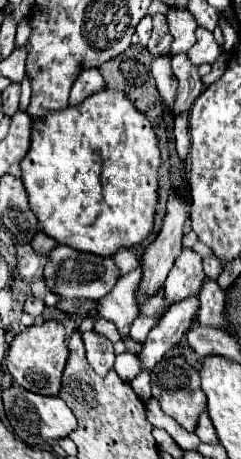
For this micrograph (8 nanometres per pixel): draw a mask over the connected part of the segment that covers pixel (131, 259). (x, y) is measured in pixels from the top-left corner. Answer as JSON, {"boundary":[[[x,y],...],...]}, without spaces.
{"boundary":[[[120,249],[116,255],[114,255],[114,263],[118,267],[118,273],[120,275],[126,275],[128,271],[134,271],[134,267],[138,267],[138,257],[130,251],[130,249]]]}

